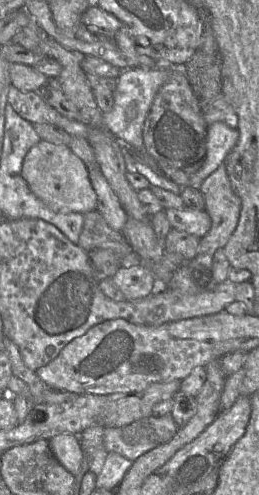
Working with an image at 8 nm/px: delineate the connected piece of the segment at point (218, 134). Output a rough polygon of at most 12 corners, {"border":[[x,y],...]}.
{"border":[[217,121],[208,125],[207,158],[189,176],[200,185],[235,147],[237,129]]}

